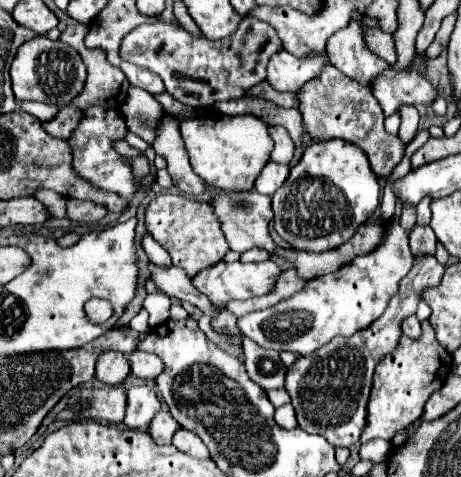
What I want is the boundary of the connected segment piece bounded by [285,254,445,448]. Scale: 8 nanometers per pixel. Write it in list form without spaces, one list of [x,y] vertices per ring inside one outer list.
[[[421,254],[413,260],[413,268],[401,280],[399,292],[389,300],[389,306],[381,318],[353,336],[335,336],[319,350],[299,356],[287,372],[285,388],[293,400],[291,404],[295,408],[299,428],[323,436],[335,448],[349,448],[351,444],[359,442],[359,436],[367,426],[367,402],[373,386],[375,366],[399,346],[399,338],[403,334],[401,324],[405,318],[415,314],[421,286],[439,284],[445,272],[445,266],[441,266],[435,256]]]

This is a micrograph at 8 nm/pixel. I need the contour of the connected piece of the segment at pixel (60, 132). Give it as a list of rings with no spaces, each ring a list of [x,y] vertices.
[[[67,106],[67,108],[61,108],[61,110],[57,112],[57,116],[55,116],[49,124],[43,124],[43,128],[45,128],[51,136],[55,136],[55,138],[65,138],[65,140],[69,140],[81,120],[83,120],[83,110],[73,108],[73,106]]]

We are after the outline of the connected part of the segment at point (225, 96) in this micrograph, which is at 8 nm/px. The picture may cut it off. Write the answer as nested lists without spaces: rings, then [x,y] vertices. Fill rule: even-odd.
[[[245,16],[239,28],[223,40],[195,38],[175,22],[153,22],[131,30],[121,42],[123,60],[159,74],[165,82],[165,90],[175,100],[193,108],[245,96],[249,88],[265,80],[269,58],[279,50],[283,50],[283,44],[275,28],[251,16]]]

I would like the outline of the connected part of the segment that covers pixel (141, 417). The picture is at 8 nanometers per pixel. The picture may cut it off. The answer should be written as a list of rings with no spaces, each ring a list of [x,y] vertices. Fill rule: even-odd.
[[[133,386],[127,392],[127,416],[123,422],[127,428],[147,430],[159,410],[161,402],[149,386]]]

